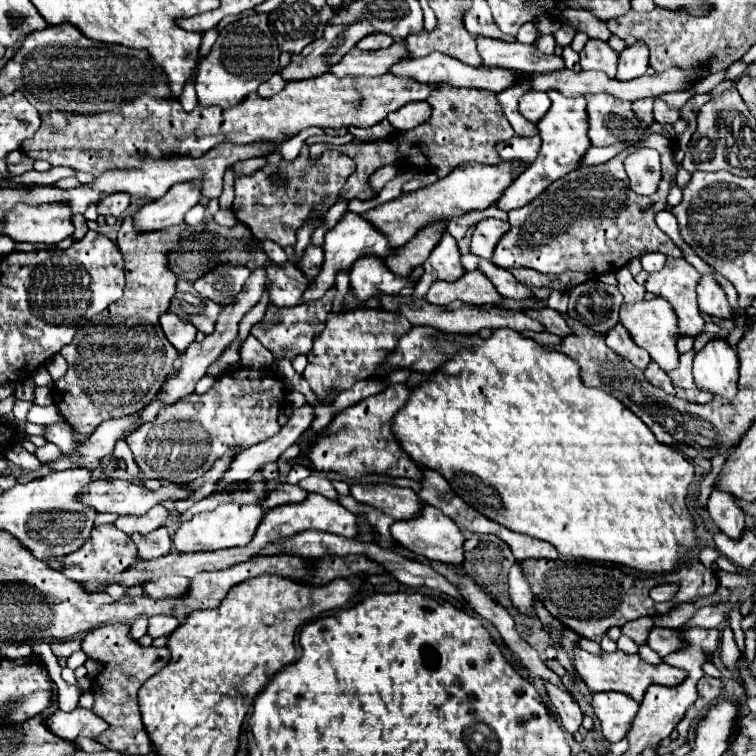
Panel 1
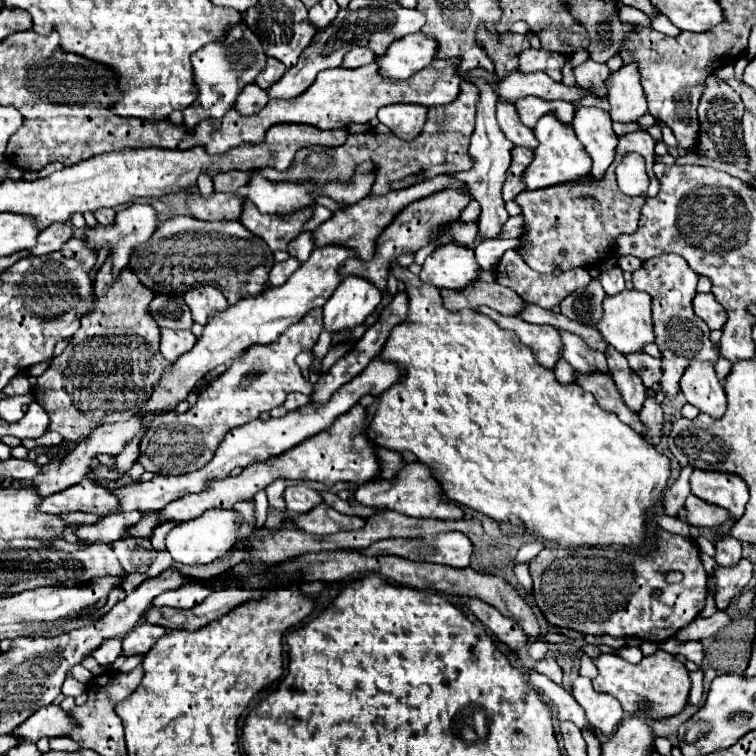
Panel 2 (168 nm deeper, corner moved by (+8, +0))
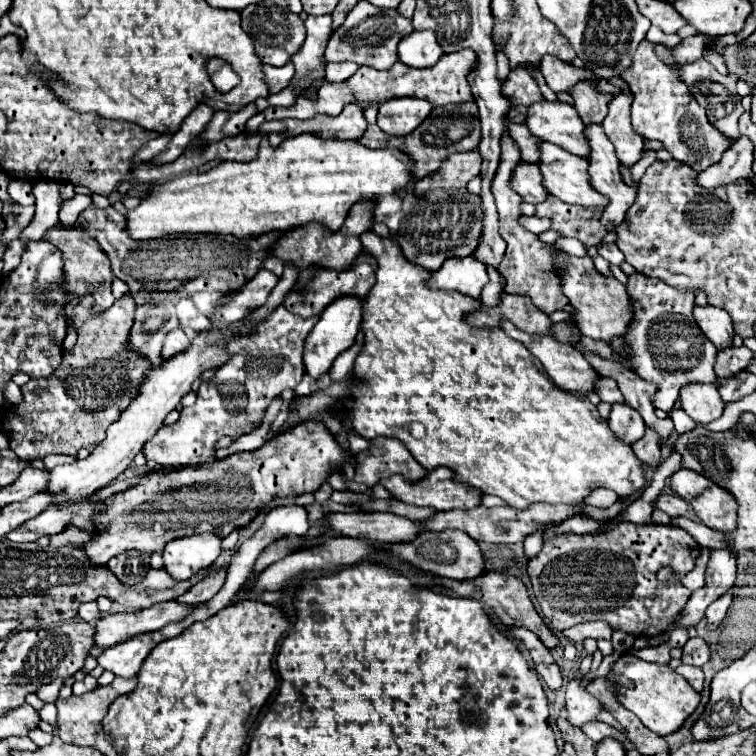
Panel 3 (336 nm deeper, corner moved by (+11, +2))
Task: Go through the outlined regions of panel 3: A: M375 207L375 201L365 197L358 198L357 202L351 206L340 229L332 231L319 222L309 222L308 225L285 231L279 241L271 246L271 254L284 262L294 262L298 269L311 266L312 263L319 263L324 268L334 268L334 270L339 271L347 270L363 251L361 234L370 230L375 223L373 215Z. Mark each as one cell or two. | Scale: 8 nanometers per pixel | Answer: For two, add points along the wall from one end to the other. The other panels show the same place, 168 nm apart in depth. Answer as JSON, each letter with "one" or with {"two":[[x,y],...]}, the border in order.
{"A":"one"}

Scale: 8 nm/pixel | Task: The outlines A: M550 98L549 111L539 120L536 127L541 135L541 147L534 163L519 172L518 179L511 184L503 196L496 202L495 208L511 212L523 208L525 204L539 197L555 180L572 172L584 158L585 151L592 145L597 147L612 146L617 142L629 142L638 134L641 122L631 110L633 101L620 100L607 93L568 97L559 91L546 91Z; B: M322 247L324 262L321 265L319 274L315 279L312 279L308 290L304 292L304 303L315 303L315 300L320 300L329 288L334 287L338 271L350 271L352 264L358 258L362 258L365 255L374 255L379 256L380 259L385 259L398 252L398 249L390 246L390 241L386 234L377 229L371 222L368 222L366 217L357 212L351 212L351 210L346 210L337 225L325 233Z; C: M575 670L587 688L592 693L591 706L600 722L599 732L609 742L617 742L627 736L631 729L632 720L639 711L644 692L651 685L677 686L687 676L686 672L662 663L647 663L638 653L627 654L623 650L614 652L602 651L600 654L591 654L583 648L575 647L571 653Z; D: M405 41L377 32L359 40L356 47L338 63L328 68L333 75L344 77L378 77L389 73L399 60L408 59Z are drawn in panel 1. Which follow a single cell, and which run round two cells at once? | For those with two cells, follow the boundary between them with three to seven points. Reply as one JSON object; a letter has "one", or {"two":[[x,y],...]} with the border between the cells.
{"A":{"two":[[585,97],[588,123],[587,135],[592,144]]},"B":"one","C":{"two":[[592,693],[611,690],[621,691],[639,703]]},"D":{"two":[[396,40],[389,46],[380,49],[363,50],[355,47]]}}

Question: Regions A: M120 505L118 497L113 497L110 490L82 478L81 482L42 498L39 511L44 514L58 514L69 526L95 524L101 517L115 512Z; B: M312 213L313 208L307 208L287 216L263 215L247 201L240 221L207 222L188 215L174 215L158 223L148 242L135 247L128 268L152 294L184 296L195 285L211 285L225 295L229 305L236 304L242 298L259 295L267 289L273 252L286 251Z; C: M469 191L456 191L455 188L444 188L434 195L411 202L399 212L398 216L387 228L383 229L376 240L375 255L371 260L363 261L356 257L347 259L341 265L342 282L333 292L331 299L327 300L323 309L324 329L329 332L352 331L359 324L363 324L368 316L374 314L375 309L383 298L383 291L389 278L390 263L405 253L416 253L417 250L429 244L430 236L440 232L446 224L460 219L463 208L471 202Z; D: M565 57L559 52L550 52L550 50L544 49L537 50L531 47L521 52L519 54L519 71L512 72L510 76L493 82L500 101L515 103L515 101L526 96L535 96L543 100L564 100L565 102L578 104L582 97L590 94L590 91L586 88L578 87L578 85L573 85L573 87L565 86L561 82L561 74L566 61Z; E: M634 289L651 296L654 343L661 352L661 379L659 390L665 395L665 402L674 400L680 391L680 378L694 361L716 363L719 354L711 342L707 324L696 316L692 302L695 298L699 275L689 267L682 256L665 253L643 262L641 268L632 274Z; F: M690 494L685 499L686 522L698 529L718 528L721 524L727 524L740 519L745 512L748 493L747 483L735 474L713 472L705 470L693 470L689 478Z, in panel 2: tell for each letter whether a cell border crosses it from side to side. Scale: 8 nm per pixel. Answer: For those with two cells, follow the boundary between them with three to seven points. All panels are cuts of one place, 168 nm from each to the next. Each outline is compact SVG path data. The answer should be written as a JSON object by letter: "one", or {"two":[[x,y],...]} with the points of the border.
{"A":{"two":[[58,514],[69,511],[88,511],[102,515]]},"B":{"two":[[240,220],[257,235],[273,251]]},"C":{"two":[[343,278],[348,275],[361,276],[369,280],[381,293]]},"D":{"two":[[519,71],[543,71],[552,79],[560,81]]},"E":"one","F":{"two":[[690,494],[693,493],[709,503],[723,507],[733,521]]}}

